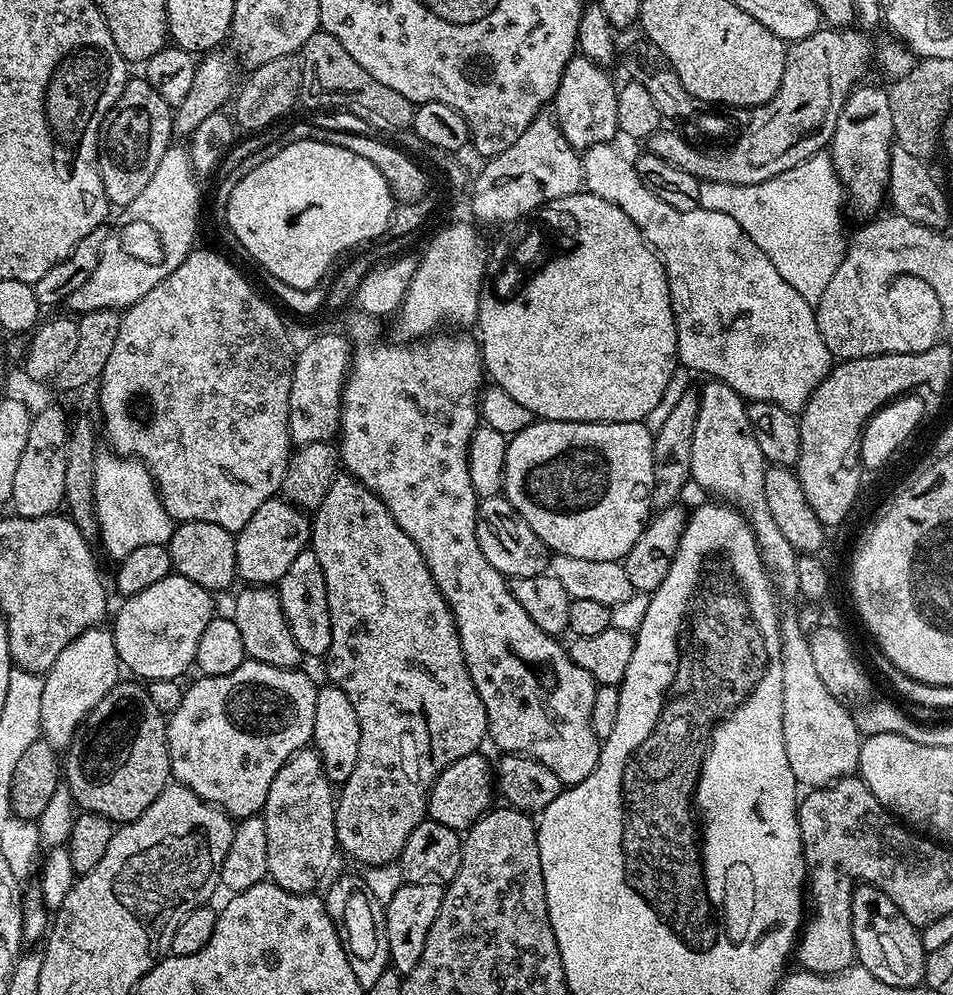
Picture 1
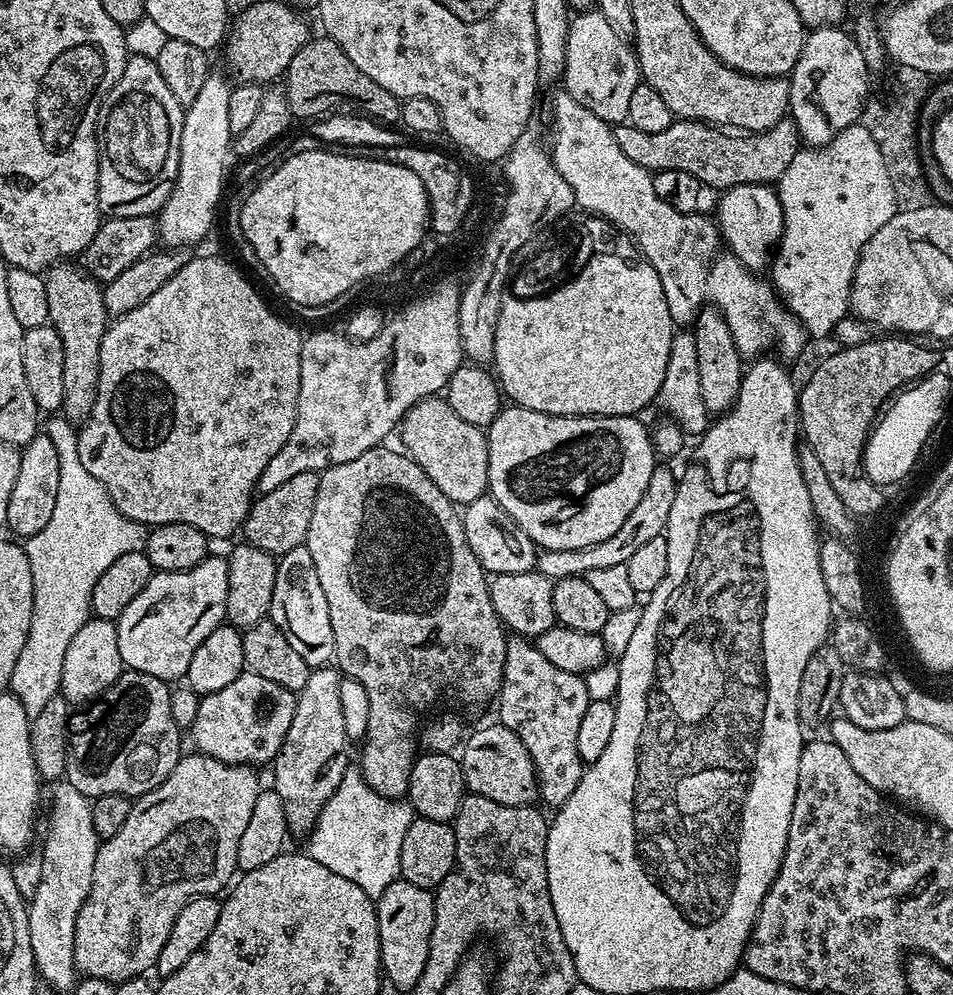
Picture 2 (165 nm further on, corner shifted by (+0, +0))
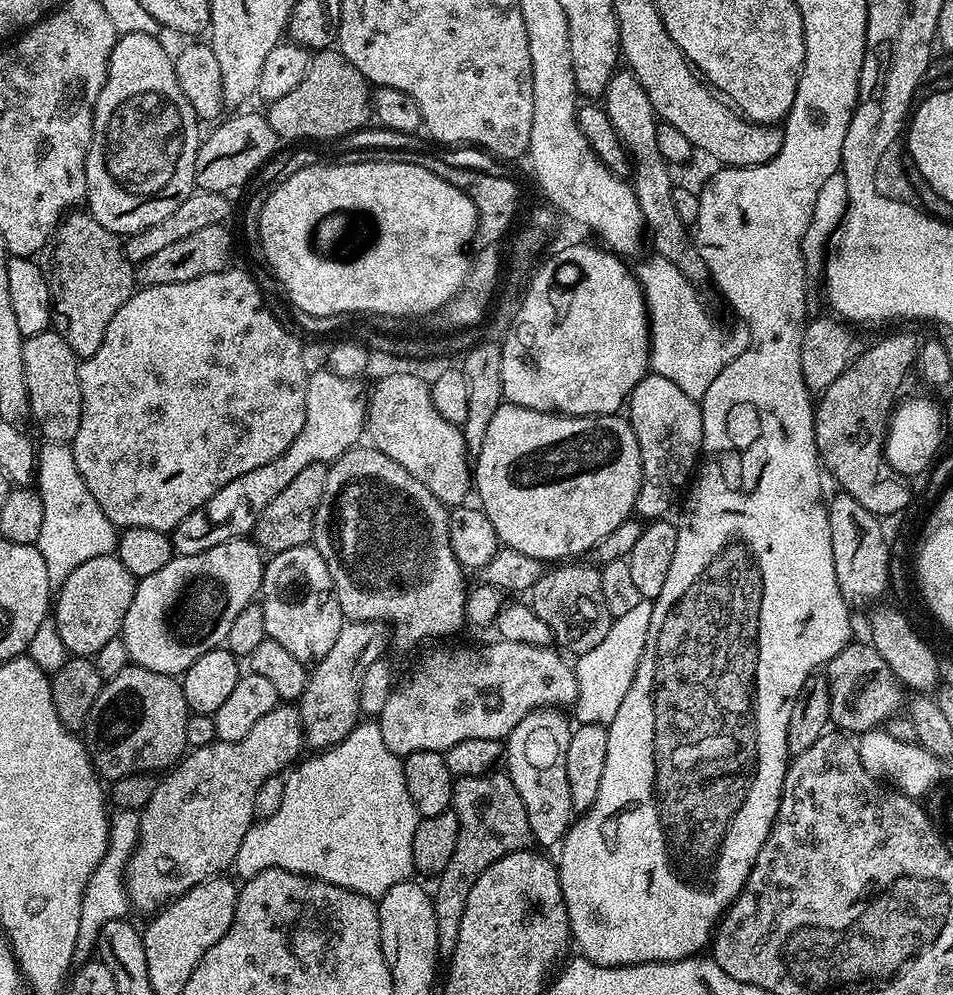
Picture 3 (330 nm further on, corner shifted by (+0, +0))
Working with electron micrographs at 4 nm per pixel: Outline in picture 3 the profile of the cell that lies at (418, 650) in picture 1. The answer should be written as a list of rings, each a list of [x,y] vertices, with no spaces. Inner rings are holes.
[[[357,446],[349,448],[348,451],[341,454],[336,460],[328,464],[328,477],[326,478],[326,490],[322,490],[322,502],[318,502],[318,514],[314,518],[314,530],[312,531],[312,544],[318,550],[318,554],[322,554],[322,558],[326,562],[326,570],[330,570],[330,578],[334,582],[334,590],[338,598],[338,606],[344,611],[345,617],[349,621],[354,620],[370,620],[373,622],[385,622],[384,620],[393,620],[392,628],[396,631],[396,640],[404,648],[412,648],[419,640],[424,640],[427,636],[440,636],[436,638],[452,638],[452,635],[459,630],[460,627],[465,627],[464,619],[464,603],[468,597],[468,588],[464,584],[465,569],[460,567],[458,558],[454,558],[454,550],[450,546],[450,526],[448,525],[449,509],[438,498],[434,498],[434,494],[430,494],[430,490],[426,490],[426,486],[422,486],[422,482],[418,482],[418,478],[414,478],[414,474],[410,474],[410,470],[402,470],[402,466],[398,466],[398,462],[394,462],[394,458],[390,458],[386,454],[382,454],[376,448],[371,446]]]

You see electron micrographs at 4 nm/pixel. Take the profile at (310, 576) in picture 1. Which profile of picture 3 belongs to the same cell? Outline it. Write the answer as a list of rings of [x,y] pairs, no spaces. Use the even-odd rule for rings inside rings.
[[[303,544],[275,553],[265,563],[259,595],[262,597],[259,605],[266,622],[267,639],[279,642],[294,654],[294,658],[309,666],[326,658],[346,617],[338,606],[330,570],[326,570],[326,562],[316,547]]]

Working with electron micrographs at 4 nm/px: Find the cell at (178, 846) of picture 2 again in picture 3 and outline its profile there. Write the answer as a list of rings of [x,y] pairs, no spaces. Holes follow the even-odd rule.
[[[288,702],[277,703],[274,710],[270,710],[270,714],[266,714],[266,718],[262,718],[256,725],[250,729],[250,734],[246,734],[246,738],[242,738],[238,742],[226,742],[225,740],[217,740],[216,743],[210,746],[202,746],[201,748],[193,748],[187,753],[167,773],[165,780],[161,779],[156,785],[153,796],[150,802],[146,802],[146,806],[141,808],[140,814],[140,837],[136,843],[136,849],[132,851],[130,862],[124,871],[124,885],[128,891],[128,903],[133,909],[136,908],[140,912],[148,912],[147,914],[155,914],[169,904],[171,900],[177,900],[182,894],[186,894],[186,890],[190,890],[194,886],[198,886],[204,880],[210,880],[213,876],[218,876],[227,873],[229,869],[235,865],[236,855],[242,846],[242,842],[246,838],[246,834],[251,830],[256,811],[254,810],[254,798],[258,794],[262,782],[266,782],[266,778],[271,776],[281,775],[285,770],[291,769],[293,765],[301,759],[302,753],[305,751],[306,745],[304,742],[304,727],[302,726],[302,718],[300,717],[299,707],[293,706]]]

